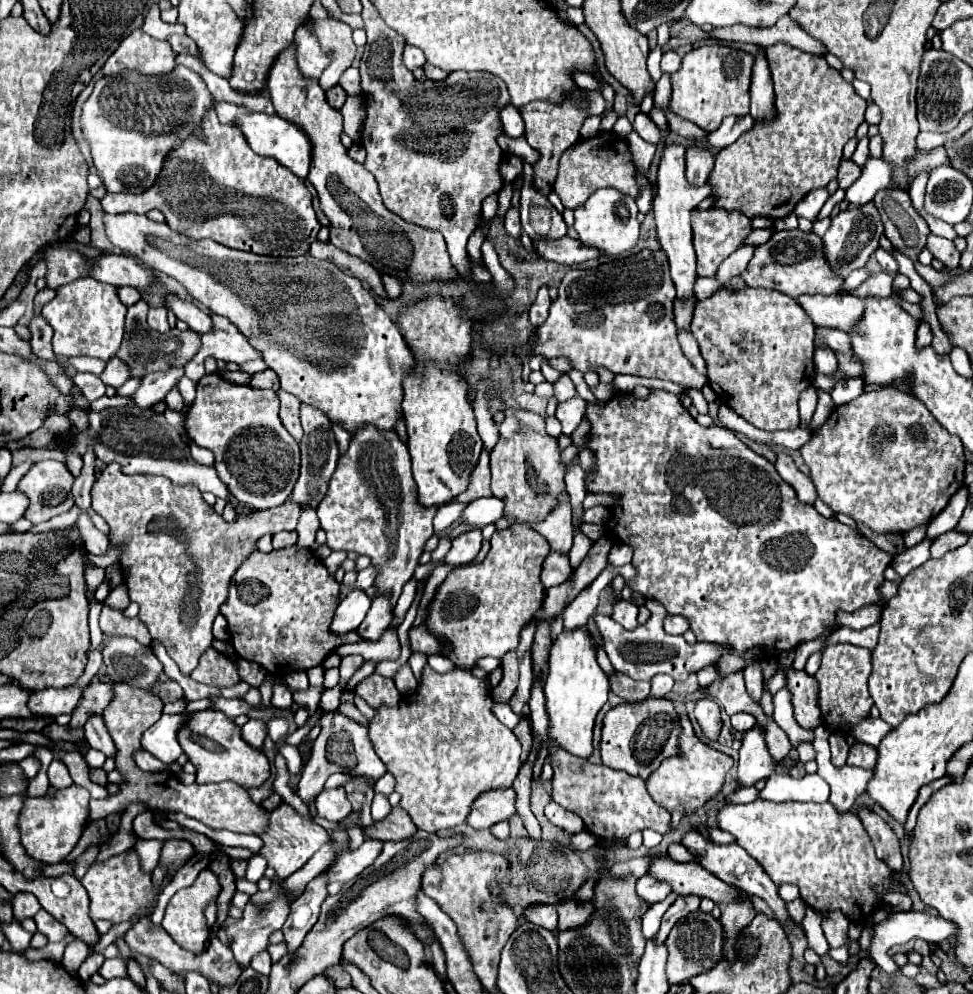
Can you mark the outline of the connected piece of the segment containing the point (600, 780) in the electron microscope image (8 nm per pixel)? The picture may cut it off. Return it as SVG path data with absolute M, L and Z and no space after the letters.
M558 750L554 756L552 786L552 800L562 808L578 814L584 820L586 830L602 842L624 840L632 832L644 828L652 828L664 834L666 826L670 824L670 814L650 798L642 778L630 776L622 770L606 768L604 764L594 766L586 758L578 758L566 750Z

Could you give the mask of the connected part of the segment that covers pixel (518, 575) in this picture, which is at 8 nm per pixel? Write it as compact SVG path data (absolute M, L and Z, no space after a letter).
M510 526L506 530L496 530L492 540L492 548L484 562L454 570L436 590L434 602L430 602L430 618L428 628L436 630L444 638L450 638L450 646L444 650L446 658L452 658L460 668L472 668L474 662L482 656L502 658L506 652L514 650L520 642L520 634L528 622L536 618L536 612L544 602L544 586L540 582L540 572L544 560L550 552L548 540L528 526Z

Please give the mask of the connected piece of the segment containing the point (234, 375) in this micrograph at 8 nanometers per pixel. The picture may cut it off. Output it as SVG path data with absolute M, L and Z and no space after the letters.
M226 371L226 372L221 373L221 376L224 379L238 385L247 385L251 377L250 374L243 373L240 371L233 371L233 372Z

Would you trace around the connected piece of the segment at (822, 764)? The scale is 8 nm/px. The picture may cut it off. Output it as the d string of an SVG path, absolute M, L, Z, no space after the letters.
M822 724L814 730L814 742L812 744L816 748L818 774L828 782L828 786L832 790L830 792L830 802L840 812L848 812L852 808L854 800L866 790L874 770L864 770L864 768L854 768L854 766L836 768L830 762L828 736L830 736L830 728L826 728L826 724Z

